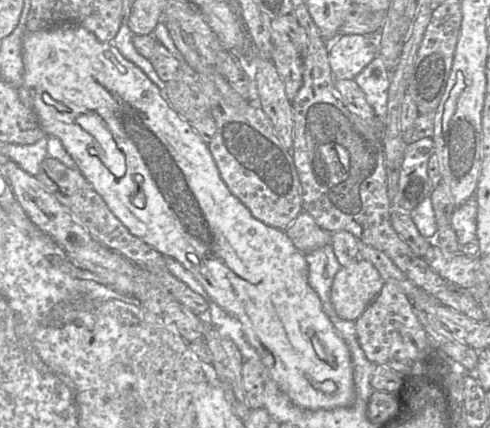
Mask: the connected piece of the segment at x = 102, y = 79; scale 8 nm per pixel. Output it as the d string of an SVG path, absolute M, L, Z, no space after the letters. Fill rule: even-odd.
M60 24L37 32L27 32L22 43L24 85L30 90L33 109L47 136L57 137L76 166L93 189L102 197L110 211L128 231L159 251L181 263L201 283L211 300L229 315L238 320L246 340L257 351L267 368L267 373L292 403L306 410L329 410L351 406L355 401L355 387L351 356L346 343L336 332L332 322L324 313L321 301L308 283L308 263L285 231L272 228L256 219L249 209L234 196L222 180L208 145L162 97L159 88L135 64L127 60L111 42L101 42L96 36L79 25Z

